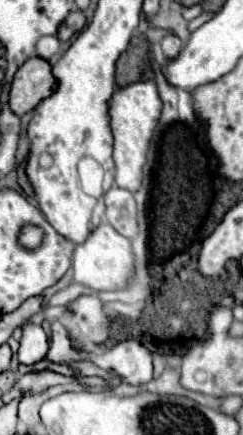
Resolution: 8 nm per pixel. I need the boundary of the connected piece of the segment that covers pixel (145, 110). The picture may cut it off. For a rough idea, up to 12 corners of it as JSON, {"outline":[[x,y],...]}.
{"outline":[[156,83],[116,87],[108,101],[116,185],[140,187],[160,119]]}

